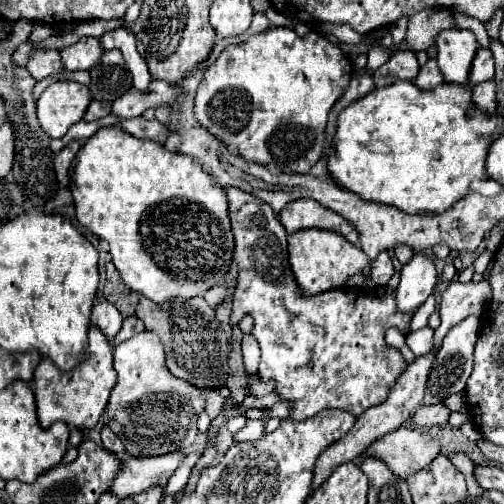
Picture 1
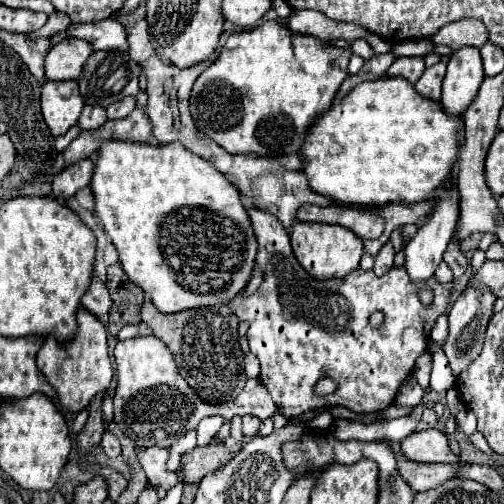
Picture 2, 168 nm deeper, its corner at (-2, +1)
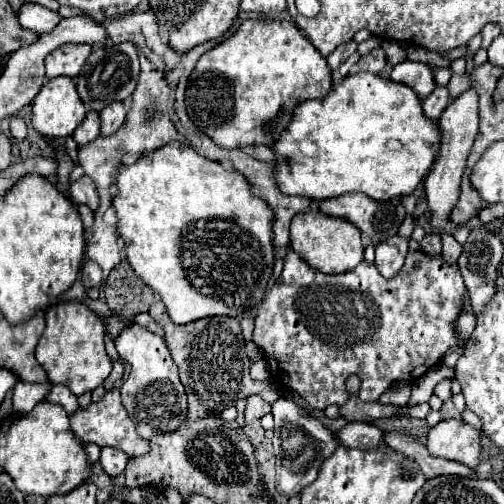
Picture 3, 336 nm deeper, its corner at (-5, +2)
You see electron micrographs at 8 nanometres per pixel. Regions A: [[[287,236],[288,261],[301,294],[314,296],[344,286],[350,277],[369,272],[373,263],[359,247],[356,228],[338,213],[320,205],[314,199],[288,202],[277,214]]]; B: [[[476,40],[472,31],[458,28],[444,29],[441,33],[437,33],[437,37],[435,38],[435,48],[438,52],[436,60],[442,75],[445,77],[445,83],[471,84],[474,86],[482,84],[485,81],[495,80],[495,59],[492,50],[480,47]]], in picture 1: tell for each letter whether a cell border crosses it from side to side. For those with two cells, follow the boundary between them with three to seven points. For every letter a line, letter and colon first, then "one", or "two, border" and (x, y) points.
A: two, border (288, 235), (296, 230), (305, 228), (320, 228), (338, 232), (350, 242), (358, 245)
B: two, border (479, 46), (475, 51), (470, 62), (470, 68), (466, 74), (466, 80), (469, 83)

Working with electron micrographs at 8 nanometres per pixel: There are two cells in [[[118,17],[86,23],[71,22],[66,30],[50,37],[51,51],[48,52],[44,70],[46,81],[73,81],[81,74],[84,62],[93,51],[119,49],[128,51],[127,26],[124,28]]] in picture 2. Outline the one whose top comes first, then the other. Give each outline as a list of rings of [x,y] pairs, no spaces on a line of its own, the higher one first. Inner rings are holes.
[[[118,17],[86,23],[71,22],[66,30],[56,32],[50,37],[50,46],[62,40],[77,38],[86,40],[92,45],[93,51],[119,49],[128,51],[127,26],[124,28]]]
[[[71,38],[55,44],[44,62],[46,81],[77,80],[92,52],[92,45],[82,39]]]

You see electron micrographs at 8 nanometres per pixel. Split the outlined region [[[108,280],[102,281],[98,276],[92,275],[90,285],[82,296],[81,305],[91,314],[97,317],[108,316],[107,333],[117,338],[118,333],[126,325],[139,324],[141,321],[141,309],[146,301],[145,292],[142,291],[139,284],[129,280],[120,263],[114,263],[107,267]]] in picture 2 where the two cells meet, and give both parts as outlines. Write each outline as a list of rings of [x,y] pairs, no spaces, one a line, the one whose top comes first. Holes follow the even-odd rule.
[[[120,263],[109,265],[107,269],[108,280],[105,280],[105,284],[110,293],[112,307],[107,315],[106,327],[107,333],[117,338],[124,326],[139,324],[140,312],[145,304],[146,295],[139,284],[129,280]]]
[[[92,275],[88,290],[82,296],[81,305],[94,316],[108,315],[112,307],[112,301],[105,281],[100,280],[98,276]]]

